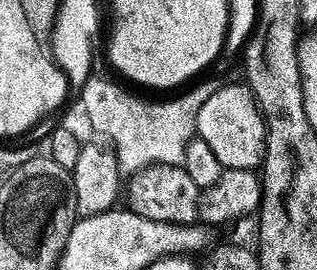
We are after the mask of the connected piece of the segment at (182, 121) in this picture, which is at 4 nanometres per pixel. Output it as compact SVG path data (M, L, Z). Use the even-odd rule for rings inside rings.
M90 76L81 87L79 99L90 124L113 141L111 146L116 153L118 167L125 172L136 172L152 164L175 166L184 163L185 144L194 137L199 108L207 104L209 97L216 92L218 83L198 81L193 84L198 86L191 87L178 98L169 98L166 102L148 102L124 90L120 86L122 83L117 82Z

